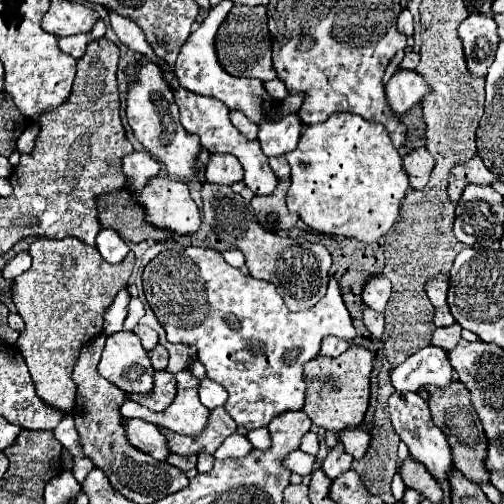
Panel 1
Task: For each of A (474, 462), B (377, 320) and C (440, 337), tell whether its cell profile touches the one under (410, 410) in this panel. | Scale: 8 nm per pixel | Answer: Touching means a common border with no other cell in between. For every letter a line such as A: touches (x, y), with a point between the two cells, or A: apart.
A: touches (441, 432)
B: apart
C: apart

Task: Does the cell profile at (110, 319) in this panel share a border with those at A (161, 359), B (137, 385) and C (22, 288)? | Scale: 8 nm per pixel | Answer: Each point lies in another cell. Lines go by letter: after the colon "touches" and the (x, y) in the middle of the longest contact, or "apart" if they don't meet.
A: apart
B: touches (115, 332)
C: touches (107, 308)

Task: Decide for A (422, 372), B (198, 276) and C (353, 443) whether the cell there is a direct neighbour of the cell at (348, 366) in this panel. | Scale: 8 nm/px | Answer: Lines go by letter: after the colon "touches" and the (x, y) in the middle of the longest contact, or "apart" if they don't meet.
A: apart
B: touches (304, 380)
C: touches (346, 428)

